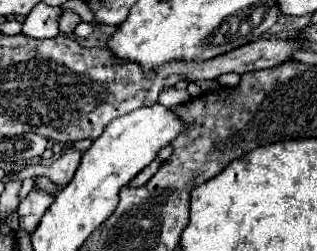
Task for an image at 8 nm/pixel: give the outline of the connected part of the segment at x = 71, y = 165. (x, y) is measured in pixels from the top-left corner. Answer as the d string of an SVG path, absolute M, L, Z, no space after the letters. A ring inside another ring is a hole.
M68 150L64 152L58 160L50 162L50 164L29 164L17 173L18 179L26 180L26 178L35 178L37 176L48 176L52 180L52 184L56 184L60 190L74 178L74 172L80 164L80 152L76 150Z

